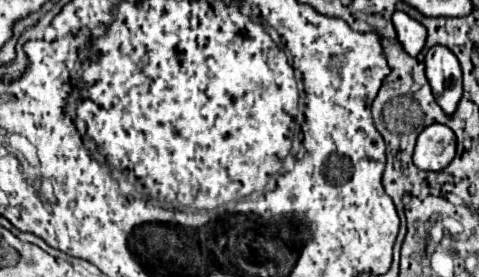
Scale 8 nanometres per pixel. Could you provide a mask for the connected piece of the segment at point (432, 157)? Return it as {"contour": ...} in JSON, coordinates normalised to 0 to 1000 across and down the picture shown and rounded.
{"contour":[[[898,448],[889,455],[864,534],[864,592],[877,614],[923,614],[939,592],[952,549],[952,491],[927,448]]]}

